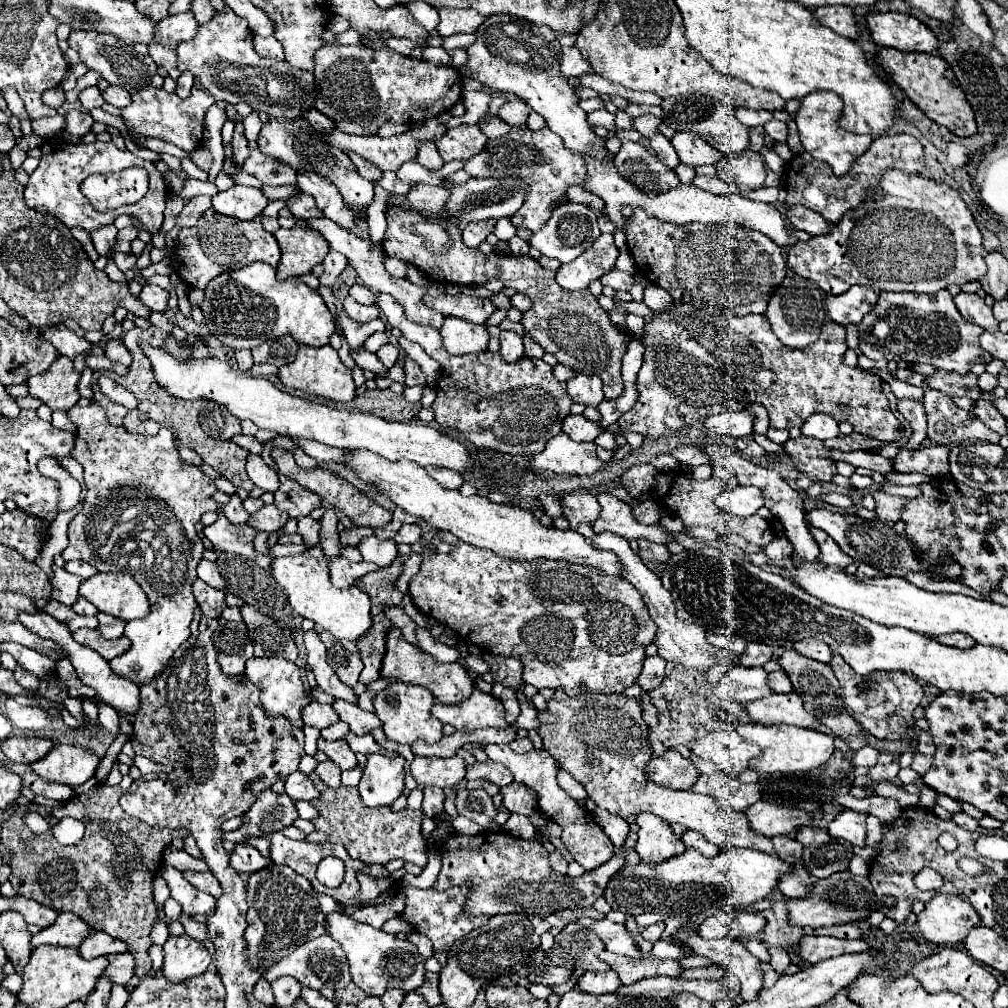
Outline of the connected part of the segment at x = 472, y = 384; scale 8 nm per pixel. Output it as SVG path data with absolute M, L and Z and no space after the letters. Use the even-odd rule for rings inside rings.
M377 294L377 306L381 314L387 318L389 326L395 326L401 330L401 334L411 340L421 344L421 348L441 364L443 374L447 378L441 378L441 382L435 384L437 398L433 402L433 412L435 412L435 422L441 428L447 428L459 436L463 436L467 442L471 442L477 448L491 448L499 450L505 454L539 454L545 448L545 442L561 432L561 422L569 414L571 400L565 390L565 382L559 382L553 376L553 368L545 364L543 360L531 360L527 356L519 358L519 362L507 364L499 352L481 352L477 356L451 356L441 342L439 330L433 330L429 326L421 326L415 322L405 320L403 308L389 296L389 294Z

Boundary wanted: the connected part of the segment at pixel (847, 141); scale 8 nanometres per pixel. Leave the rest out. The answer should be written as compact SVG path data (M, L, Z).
M813 92L801 100L801 106L795 114L795 122L797 122L797 130L799 130L799 138L801 138L803 148L813 158L825 160L833 168L835 176L843 176L851 168L851 162L859 154L863 154L873 142L871 136L859 136L859 134L851 134L851 132L841 130L837 126L841 110L843 110L843 102L835 92Z

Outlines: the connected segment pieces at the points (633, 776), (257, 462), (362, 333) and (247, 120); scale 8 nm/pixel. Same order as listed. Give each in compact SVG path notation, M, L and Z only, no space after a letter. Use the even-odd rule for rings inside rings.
M557 690L547 704L547 710L539 712L541 726L537 730L545 750L559 762L559 768L567 770L587 790L587 796L599 808L621 818L651 812L669 824L683 824L701 832L717 846L727 842L734 847L755 848L761 852L773 848L771 838L751 830L743 812L731 806L719 806L711 796L693 790L661 788L645 778L645 766L653 754L647 740L649 726L641 718L641 704L637 698L625 698L623 694L581 694L581 698L569 698L563 690Z
M249 454L247 458L247 474L251 478L251 482L259 488L263 488L265 492L277 492L279 488L279 478L277 472L273 468L269 468L261 456L257 454Z
M342 311L339 314L338 322L341 324L343 334L347 336L347 340L349 340L349 346L351 346L351 348L361 346L361 344L363 344L367 339L367 336L371 336L371 334L377 332L377 330L385 330L386 326L379 318L365 322L365 324L357 324L357 322L353 322L353 320L346 315L347 314Z
M251 112L249 116L243 118L243 126L245 126L245 138L249 142L255 142L257 140L257 134L259 134L259 130L261 130L263 124L259 120L259 114L257 112Z

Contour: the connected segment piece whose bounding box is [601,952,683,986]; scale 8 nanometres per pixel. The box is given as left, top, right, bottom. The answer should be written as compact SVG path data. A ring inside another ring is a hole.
M601 952L601 960L605 960L621 978L625 986L635 984L643 978L651 976L669 976L677 978L683 968L679 966L677 960L659 960L655 956L649 958L629 958L629 956L617 956L613 952Z

